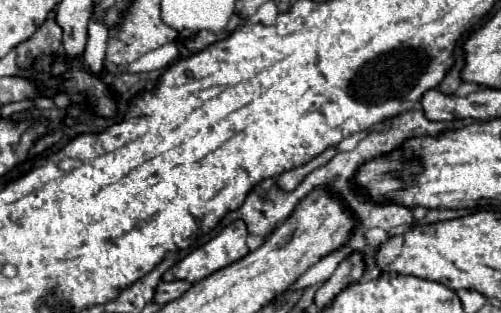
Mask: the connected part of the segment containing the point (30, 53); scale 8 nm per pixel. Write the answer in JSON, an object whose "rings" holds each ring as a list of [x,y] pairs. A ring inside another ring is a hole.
{"rings":[[[46,19],[46,23],[40,25],[30,39],[26,39],[24,43],[20,43],[16,47],[16,51],[18,51],[18,59],[16,59],[18,67],[28,71],[28,67],[32,63],[32,57],[56,53],[58,47],[60,47],[60,39],[62,39],[60,25],[54,19]]]}

